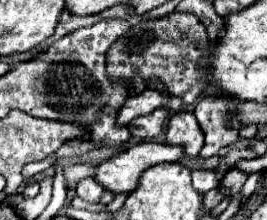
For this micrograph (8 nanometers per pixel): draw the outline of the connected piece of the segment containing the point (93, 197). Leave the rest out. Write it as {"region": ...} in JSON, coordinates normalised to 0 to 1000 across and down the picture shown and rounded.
{"region":[[[318,809],[318,818],[303,818],[296,827],[296,845],[288,845],[288,891],[296,900],[311,900],[311,909],[326,909],[326,918],[371,918],[371,900],[378,900],[378,882],[386,882],[393,864],[348,818],[348,809]]]}

